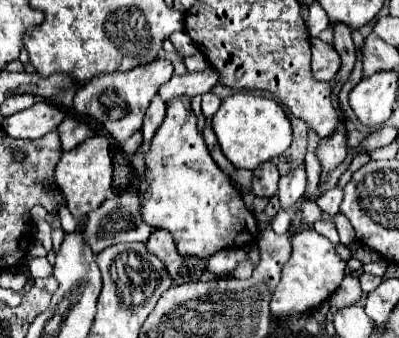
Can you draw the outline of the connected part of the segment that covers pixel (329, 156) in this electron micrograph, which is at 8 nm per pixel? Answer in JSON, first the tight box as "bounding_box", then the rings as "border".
{"bounding_box":[316,125,348,187],"border":[[[340,125],[330,137],[322,139],[316,147],[316,157],[322,163],[322,173],[320,173],[320,187],[324,187],[328,173],[338,167],[348,155],[348,147],[346,147],[346,131]]]}

